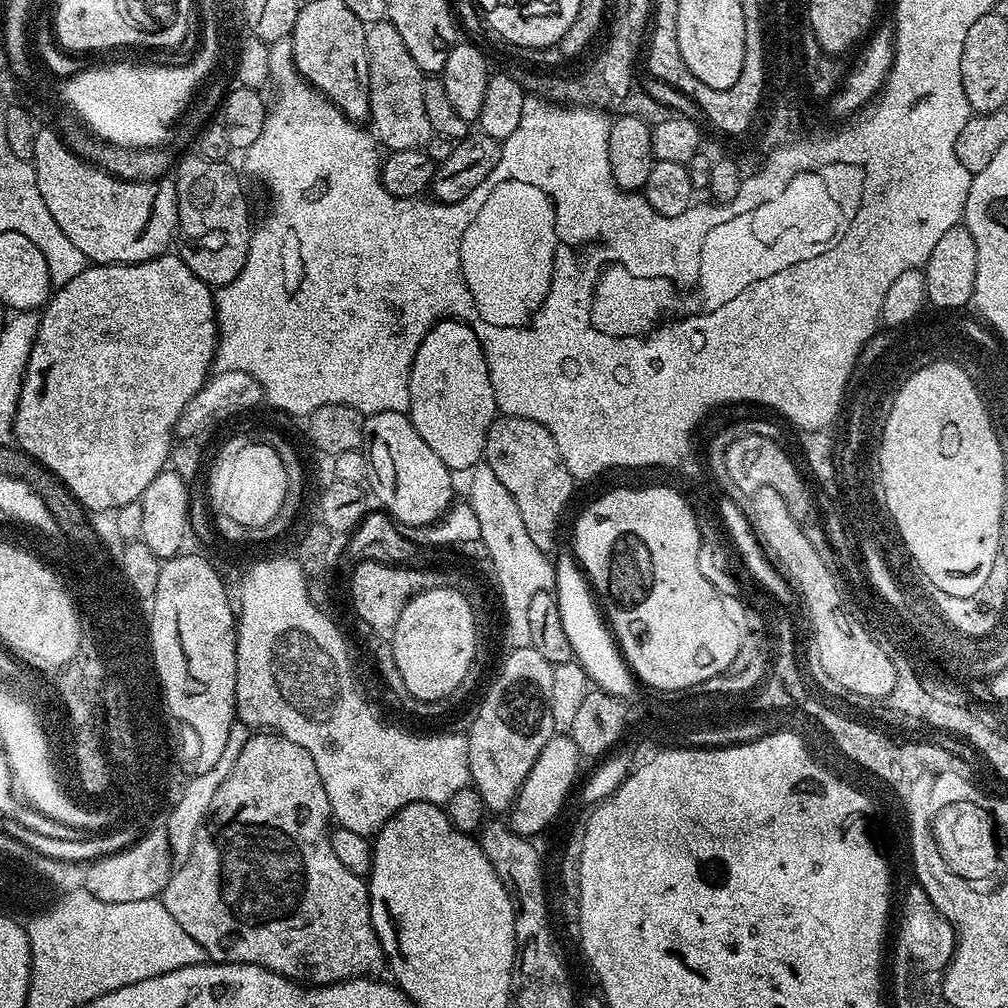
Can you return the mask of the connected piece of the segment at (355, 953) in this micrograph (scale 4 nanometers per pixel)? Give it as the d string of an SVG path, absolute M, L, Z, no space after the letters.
M279 734L249 735L246 746L242 746L242 754L238 754L238 760L234 762L234 768L230 770L222 786L218 786L218 794L214 794L212 808L194 838L190 858L186 858L186 862L173 871L162 893L166 910L170 910L170 915L178 921L178 926L182 926L182 930L186 930L186 934L190 934L190 938L194 938L194 942L202 946L209 961L218 964L259 964L279 976L285 976L287 980L303 982L308 986L372 978L379 973L376 972L379 968L385 967L384 951L372 925L367 883L361 877L350 874L350 870L346 870L346 866L342 866L342 862L334 858L330 839L331 814L332 807L326 798L326 786L322 786L318 766L314 766L314 758L310 758L310 754L302 750L302 746Z

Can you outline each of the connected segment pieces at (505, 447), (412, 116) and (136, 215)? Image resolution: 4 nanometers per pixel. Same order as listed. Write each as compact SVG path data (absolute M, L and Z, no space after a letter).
M497 415L493 420L490 430L486 434L483 459L494 470L498 482L510 490L510 498L514 498L514 506L518 506L518 514L522 514L522 522L526 525L526 534L534 541L534 546L546 554L551 553L551 548L556 544L556 531L560 528L560 515L568 504L568 499L573 499L572 476L564 465L560 448L554 442L550 430L544 424L539 424L528 419L527 415L505 416Z
M385 18L377 24L367 25L364 37L371 131L388 152L423 149L434 135L430 118L426 118L426 106L422 103L425 73L421 72L418 62L410 58L410 50L406 50L406 42L402 42L402 34L398 34L391 20Z
M44 127L37 131L34 145L35 153L39 156L39 161L34 167L38 190L42 190L42 202L46 202L46 210L50 210L50 214L54 214L54 222L58 222L58 226L62 226L62 234L66 234L66 238L70 238L70 242L74 242L74 246L78 246L78 250L82 250L82 254L92 264L137 264L143 260L152 260L167 249L164 247L171 242L172 236L174 240L178 232L178 206L176 205L176 185L171 179L147 180L145 184L133 180L119 180L117 176L111 176L103 168L97 168L95 164L89 164L87 160L77 156L62 139L61 133L59 136L58 133L51 132L50 129Z

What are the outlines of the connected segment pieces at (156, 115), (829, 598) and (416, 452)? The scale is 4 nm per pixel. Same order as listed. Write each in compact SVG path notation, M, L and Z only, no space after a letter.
M206 24L203 27L204 40L200 50L195 54L194 58L188 64L182 64L180 66L130 66L128 64L120 64L120 62L115 63L108 69L108 72L94 72L94 74L86 74L86 76L80 76L78 80L70 82L68 86L68 96L70 100L76 104L76 111L74 114L80 119L82 118L88 125L86 125L91 133L102 140L108 140L112 144L119 144L121 147L155 147L162 144L162 140L167 136L170 126L173 124L174 120L177 120L185 113L185 110L189 107L193 96L197 93L197 90L209 79L210 73L215 64L216 60L220 54L220 34L219 27L215 27L211 24Z
M760 487L751 493L752 510L750 509L751 526L759 542L771 555L776 555L784 563L783 571L787 579L794 585L799 599L808 596L812 608L814 626L812 634L818 644L822 667L834 678L834 682L852 690L857 694L878 698L890 694L895 688L896 672L894 662L887 656L882 646L861 631L856 623L836 609L839 596L836 595L835 584L828 576L827 568L817 560L817 556L809 547L808 541L797 531L798 524L791 520L793 508L784 500L782 494L773 488Z
M374 412L364 421L364 434L370 484L372 480L370 492L380 499L379 507L400 526L436 523L453 503L454 476L442 458L422 442L422 434L414 430L411 419L403 412Z

